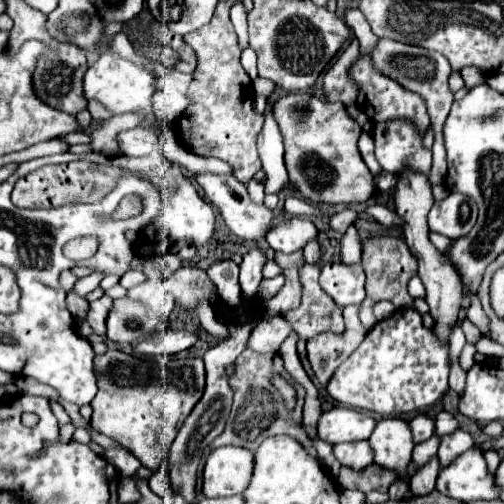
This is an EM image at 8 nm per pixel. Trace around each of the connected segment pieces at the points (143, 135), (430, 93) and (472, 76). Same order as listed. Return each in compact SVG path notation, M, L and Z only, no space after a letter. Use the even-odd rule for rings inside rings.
M140 126L118 134L118 148L126 156L146 156L152 152L154 142L156 142L156 132Z
M388 38L378 40L378 46L374 46L372 58L374 58L374 66L378 66L378 70L382 70L382 74L386 74L394 82L398 82L402 88L418 94L426 102L426 110L430 114L430 122L432 122L432 130L434 130L433 163L432 170L428 172L428 178L430 178L430 184L442 184L444 176L447 175L446 148L442 142L442 126L444 126L450 106L454 102L454 94L448 88L448 76L452 72L448 60L438 52L410 46L410 44L400 44L400 42L394 42Z
M462 68L460 70L460 74L462 74L462 80L464 80L464 88L472 88L472 86L476 86L478 82L486 82L486 74L484 72L480 72L478 68Z

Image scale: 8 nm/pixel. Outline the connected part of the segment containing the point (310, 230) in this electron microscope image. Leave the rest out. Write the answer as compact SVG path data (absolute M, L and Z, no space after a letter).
M292 218L288 222L278 222L274 228L268 230L266 240L270 246L280 246L280 252L292 254L302 250L310 240L318 238L318 228L312 220Z

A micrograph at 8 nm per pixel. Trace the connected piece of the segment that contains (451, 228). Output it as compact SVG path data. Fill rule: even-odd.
M450 192L444 200L434 202L428 214L428 226L432 232L448 238L460 238L470 232L476 224L476 202L460 192Z

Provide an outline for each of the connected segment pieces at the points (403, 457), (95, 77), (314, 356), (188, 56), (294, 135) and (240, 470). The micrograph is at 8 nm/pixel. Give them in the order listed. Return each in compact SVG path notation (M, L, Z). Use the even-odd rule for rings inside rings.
M384 418L378 422L368 442L374 452L374 464L386 470L396 470L398 478L408 484L408 464L414 448L408 422L400 418Z
M102 54L86 72L84 76L84 98L100 102L108 112L112 114L126 114L126 112L144 112L152 106L152 94L154 94L154 72L146 72L140 66L112 56Z
M358 306L344 308L344 318L346 318L344 334L324 332L308 340L308 360L322 386L330 382L334 370L358 348L358 344L366 336L366 328L360 324L358 318Z
M176 36L174 38L174 42L170 44L170 48L172 50L176 50L176 54L178 54L178 62L176 62L176 70L178 72L186 72L186 74L190 74L190 72L194 72L194 68L196 68L196 58L194 58L194 50L190 48L190 46L186 46L184 42L182 42L182 38L180 36Z
M310 92L302 94L286 94L282 96L274 106L274 116L280 126L280 132L284 136L286 146L286 170L290 176L290 182L296 186L298 194L316 206L324 204L358 204L366 202L374 194L374 176L364 164L360 150L358 150L358 138L362 134L362 128L346 114L346 106L340 102L324 102Z
M220 446L210 452L202 476L202 494L206 498L242 494L250 484L254 454L240 446Z

